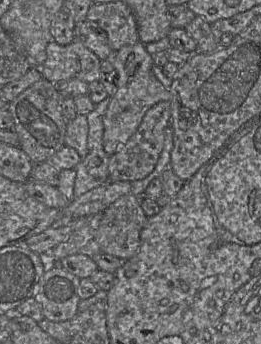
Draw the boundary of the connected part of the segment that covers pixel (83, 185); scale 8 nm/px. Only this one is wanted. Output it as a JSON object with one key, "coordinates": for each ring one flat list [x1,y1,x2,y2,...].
{"coordinates":[[110,97,95,105,86,115,88,123,87,155,74,168,74,197,109,182,108,163,110,156,103,148,103,116,110,102]]}

